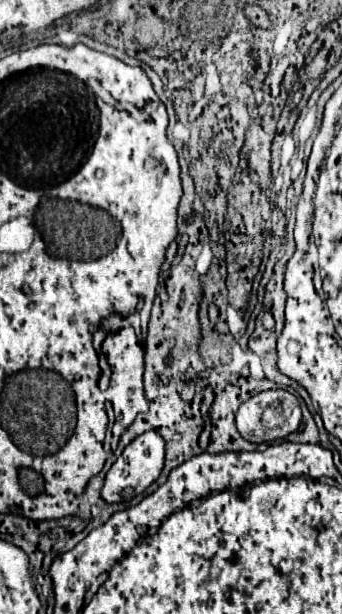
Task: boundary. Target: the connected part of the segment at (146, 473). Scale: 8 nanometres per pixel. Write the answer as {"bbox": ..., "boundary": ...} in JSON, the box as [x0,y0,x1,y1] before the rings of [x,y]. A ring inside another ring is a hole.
{"bbox":[102,432,166,502],"boundary":[[[144,432],[136,440],[132,440],[122,456],[114,462],[114,466],[106,474],[106,482],[102,488],[102,498],[106,502],[120,502],[120,492],[124,488],[132,488],[136,494],[142,494],[162,472],[164,468],[164,456],[166,456],[166,442],[156,432]]]}

